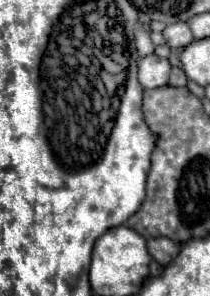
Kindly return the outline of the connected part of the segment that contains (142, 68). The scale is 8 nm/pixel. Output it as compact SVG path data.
M151 53L139 61L139 83L145 89L163 87L169 81L169 71L171 71L171 63Z

